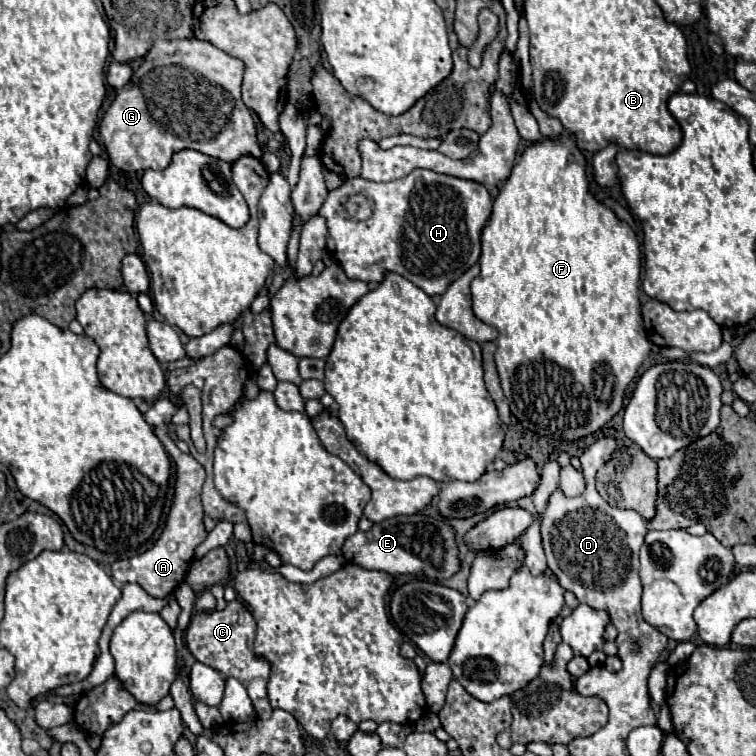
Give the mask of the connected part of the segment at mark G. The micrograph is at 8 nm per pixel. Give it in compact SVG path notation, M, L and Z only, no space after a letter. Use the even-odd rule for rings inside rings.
M194 37L156 41L136 73L100 121L100 137L112 165L122 171L166 169L172 155L182 149L194 149L228 163L244 155L262 159L254 119L240 97L244 75L240 59ZM142 73L148 81L148 97L140 85Z

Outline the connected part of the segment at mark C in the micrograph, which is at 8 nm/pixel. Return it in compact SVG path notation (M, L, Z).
M230 601L222 611L194 611L186 629L186 645L200 663L224 673L224 677L238 679L246 687L258 717L268 719L272 715L272 707L266 693L270 663L254 653L254 635L256 621L250 611L240 601Z

